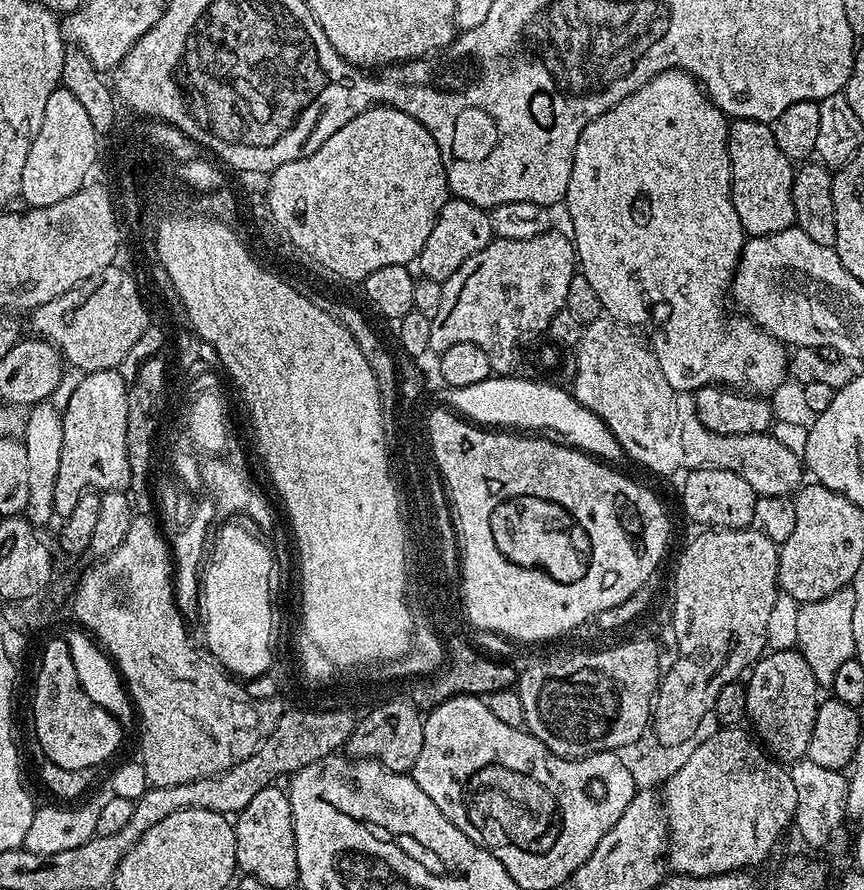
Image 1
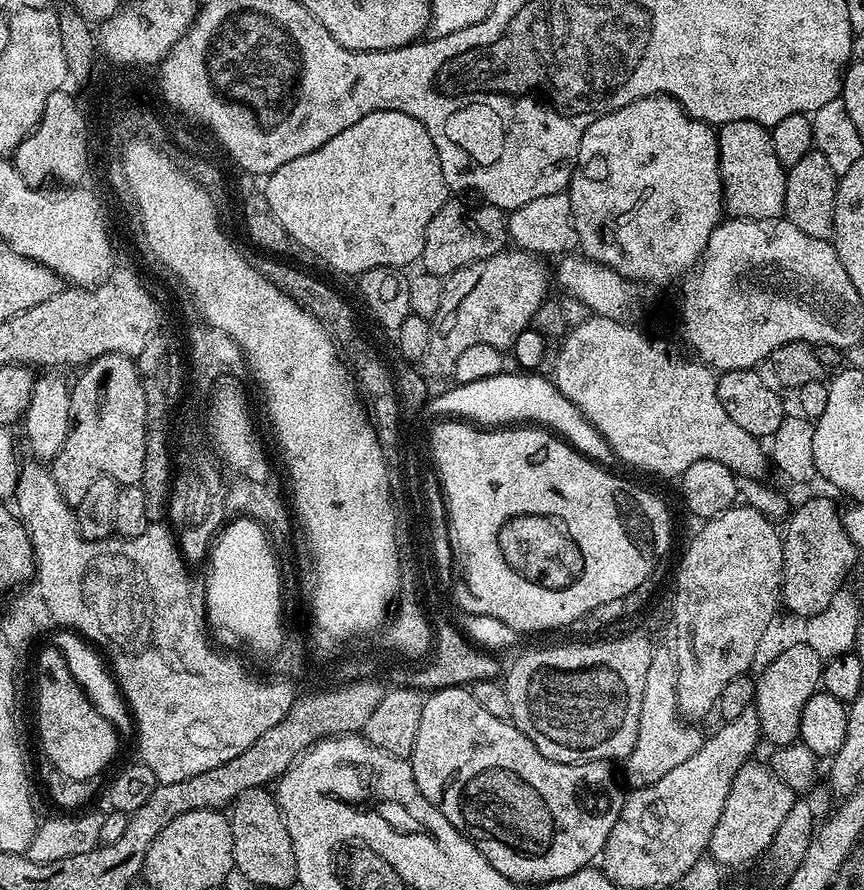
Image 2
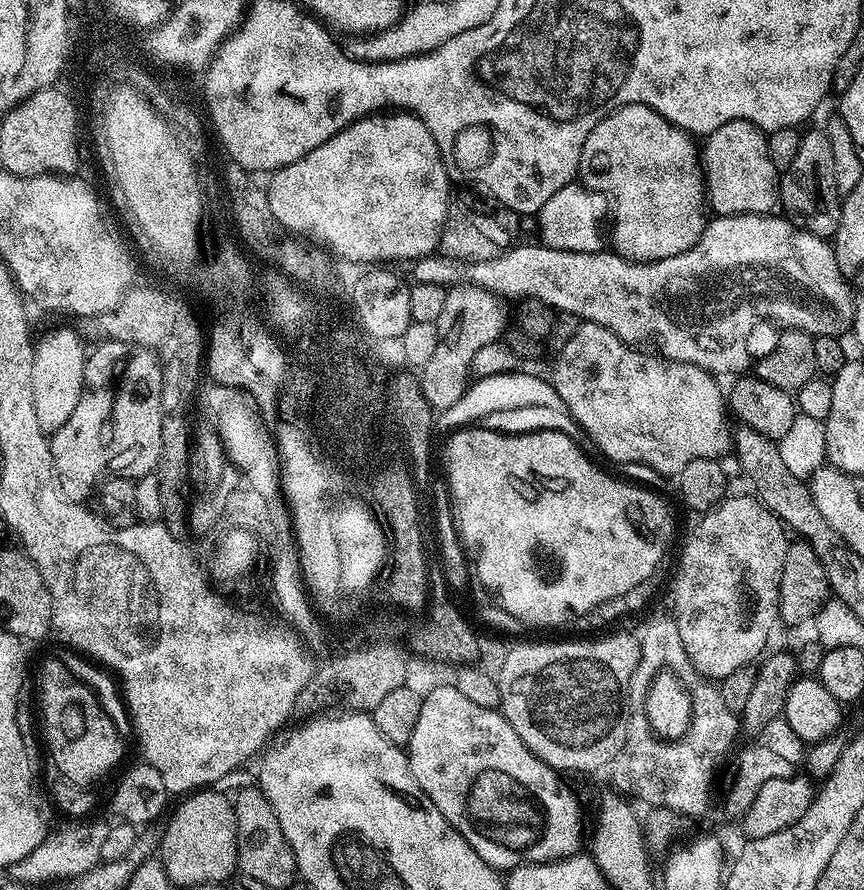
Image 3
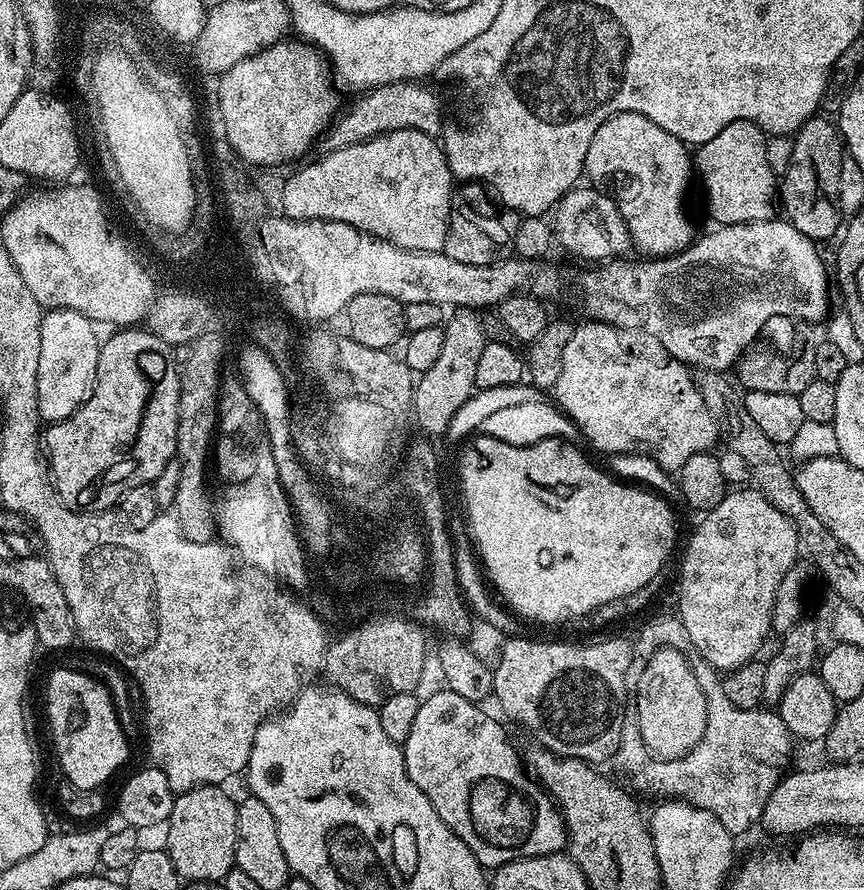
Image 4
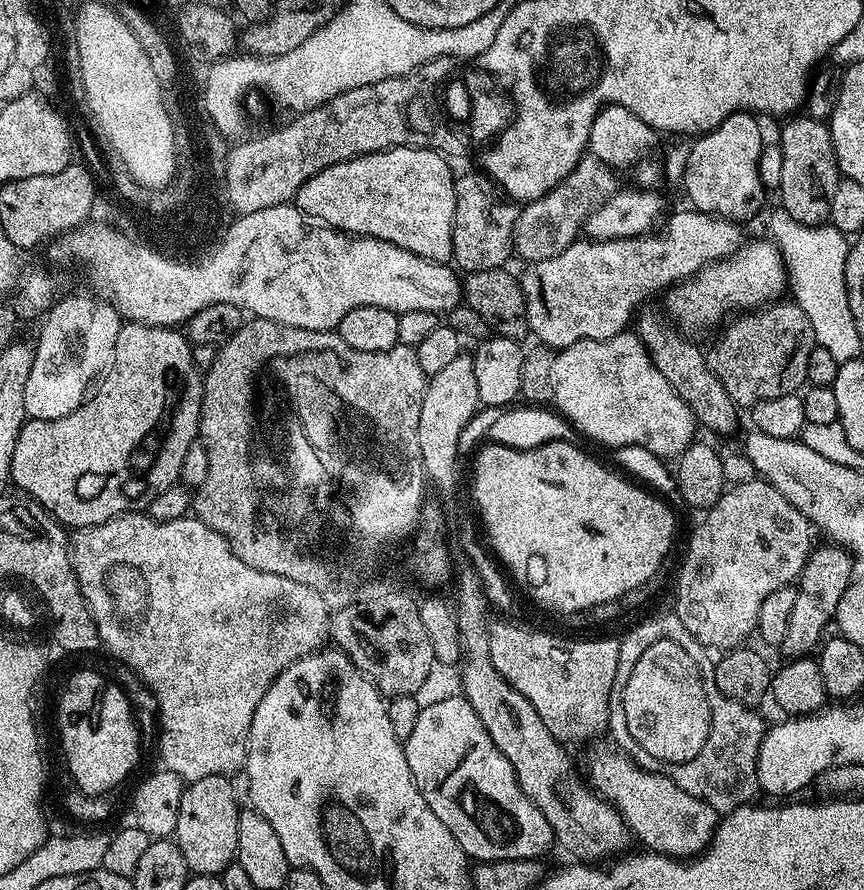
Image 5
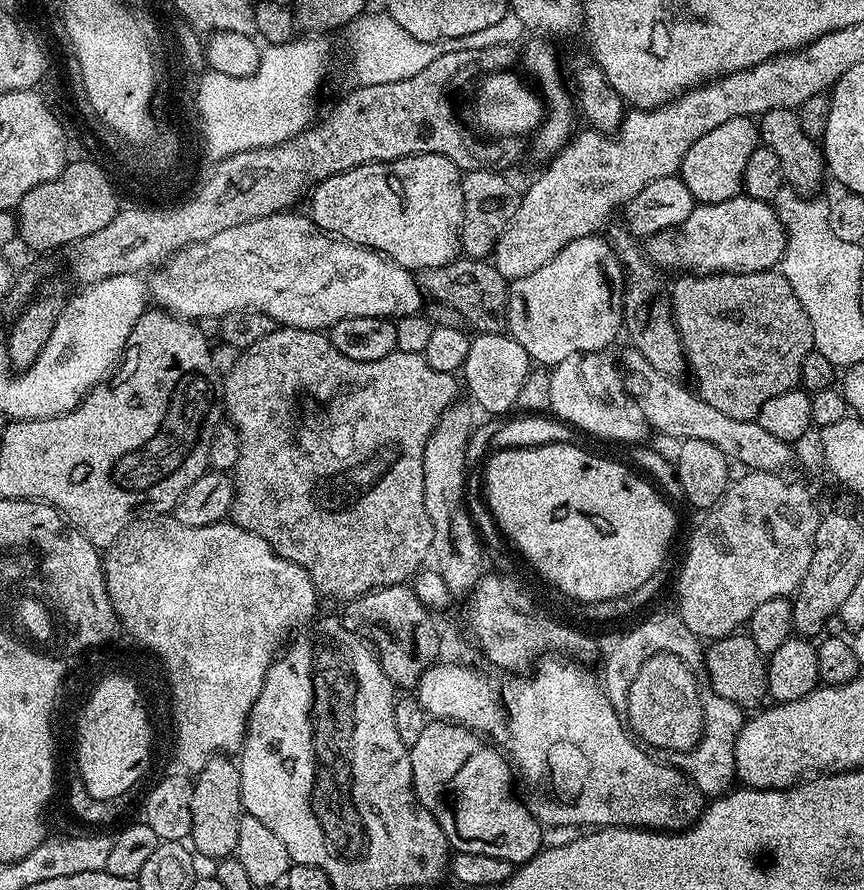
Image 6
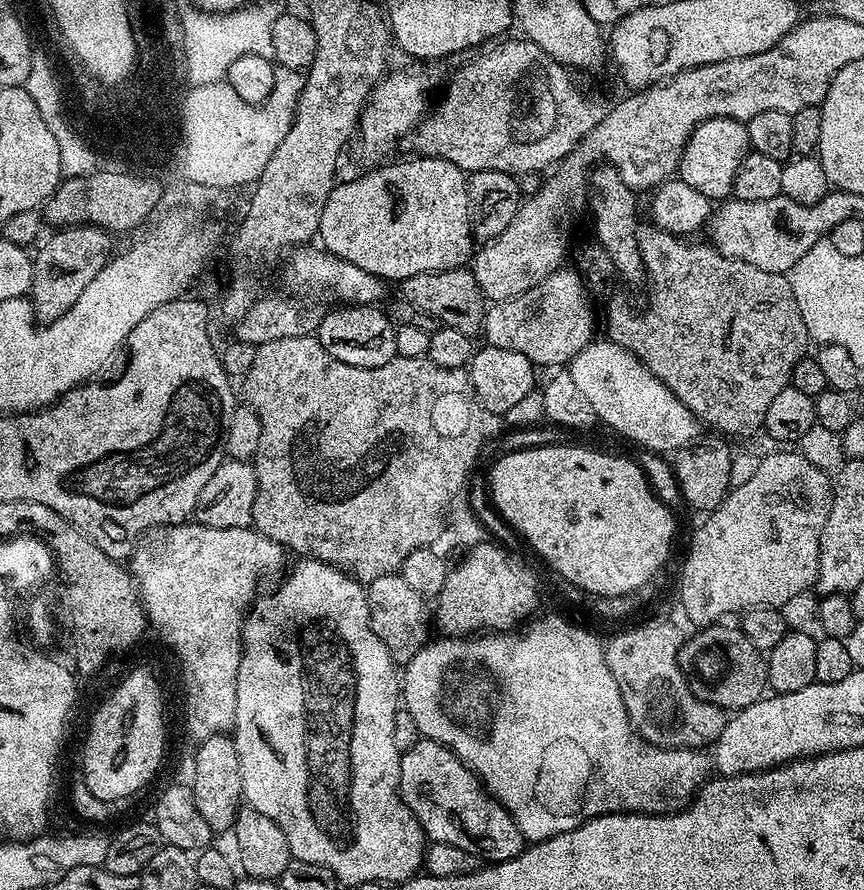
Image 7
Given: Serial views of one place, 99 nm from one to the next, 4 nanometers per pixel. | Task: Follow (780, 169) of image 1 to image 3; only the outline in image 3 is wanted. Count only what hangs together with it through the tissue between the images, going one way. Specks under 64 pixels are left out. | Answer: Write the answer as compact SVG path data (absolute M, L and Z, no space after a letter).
M749 120L726 122L708 135L702 144L702 167L706 200L716 216L766 216L777 207L780 176L770 158L768 138Z

